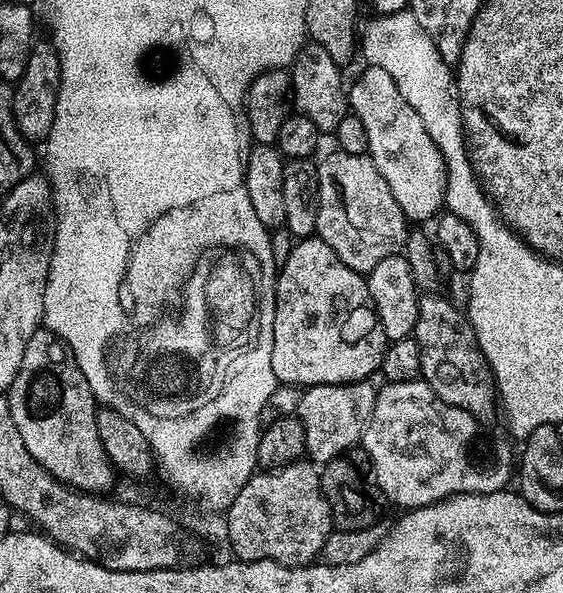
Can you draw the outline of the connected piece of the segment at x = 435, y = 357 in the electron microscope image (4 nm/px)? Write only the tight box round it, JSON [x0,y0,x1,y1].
[412,295,498,415]

